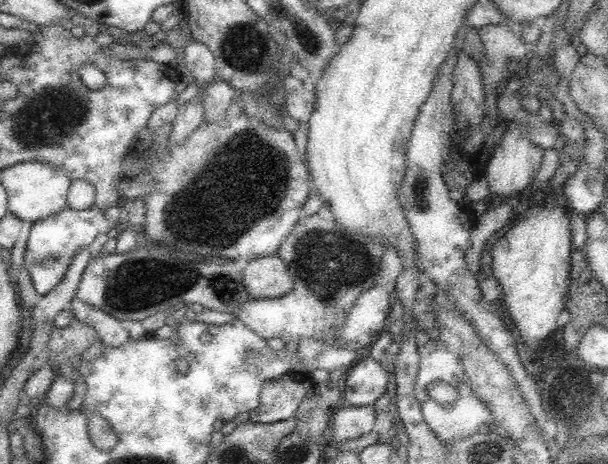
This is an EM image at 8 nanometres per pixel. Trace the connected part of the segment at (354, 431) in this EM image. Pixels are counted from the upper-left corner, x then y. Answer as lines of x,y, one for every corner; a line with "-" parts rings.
345,404
340,408
332,422
332,437
334,442
344,439
357,439
368,435
374,427
377,411
371,405
368,407
353,407

